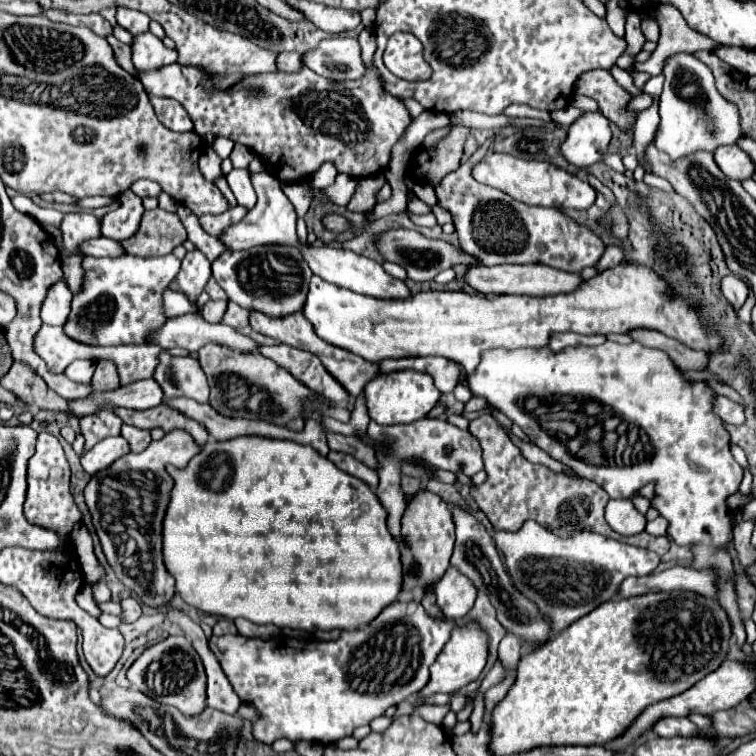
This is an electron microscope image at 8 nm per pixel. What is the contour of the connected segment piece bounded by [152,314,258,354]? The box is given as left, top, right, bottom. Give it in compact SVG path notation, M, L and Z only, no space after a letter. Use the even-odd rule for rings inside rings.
M194 314L168 318L164 328L152 336L152 344L164 350L180 346L190 354L196 354L206 344L222 344L234 352L258 352L258 344L250 336L224 324L208 324Z

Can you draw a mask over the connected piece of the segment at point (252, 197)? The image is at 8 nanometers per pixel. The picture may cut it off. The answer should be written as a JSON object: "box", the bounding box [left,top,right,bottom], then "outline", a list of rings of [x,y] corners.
{"box":[226,168,256,208],"outline":[[[234,168],[226,176],[226,180],[228,180],[228,186],[234,192],[238,204],[242,204],[246,208],[252,208],[256,204],[256,194],[254,194],[254,188],[250,182],[250,172],[246,168]]]}

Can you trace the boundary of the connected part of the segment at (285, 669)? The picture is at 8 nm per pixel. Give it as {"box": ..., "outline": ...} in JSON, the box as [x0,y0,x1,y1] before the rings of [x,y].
{"box":[210,600,456,746],"outline":[[[416,600],[394,602],[386,606],[374,620],[362,630],[344,632],[338,640],[318,642],[318,640],[296,640],[288,636],[260,640],[246,638],[240,634],[212,636],[210,648],[222,664],[224,674],[228,676],[234,692],[240,700],[250,702],[262,714],[262,720],[254,722],[254,736],[260,742],[272,744],[278,738],[288,740],[312,740],[322,742],[324,746],[338,742],[344,736],[350,736],[354,728],[368,724],[370,720],[384,714],[388,706],[416,696],[430,678],[430,666],[450,638],[450,632],[456,628],[452,620],[440,620],[426,614],[424,606]]]}

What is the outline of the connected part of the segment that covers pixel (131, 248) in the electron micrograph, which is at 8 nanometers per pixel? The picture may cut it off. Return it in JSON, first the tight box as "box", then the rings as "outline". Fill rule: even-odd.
{"box":[122,208,186,256],"outline":[[[162,208],[146,210],[142,216],[140,230],[122,242],[128,254],[136,256],[164,256],[170,254],[178,244],[186,240],[186,228],[176,212]]]}

